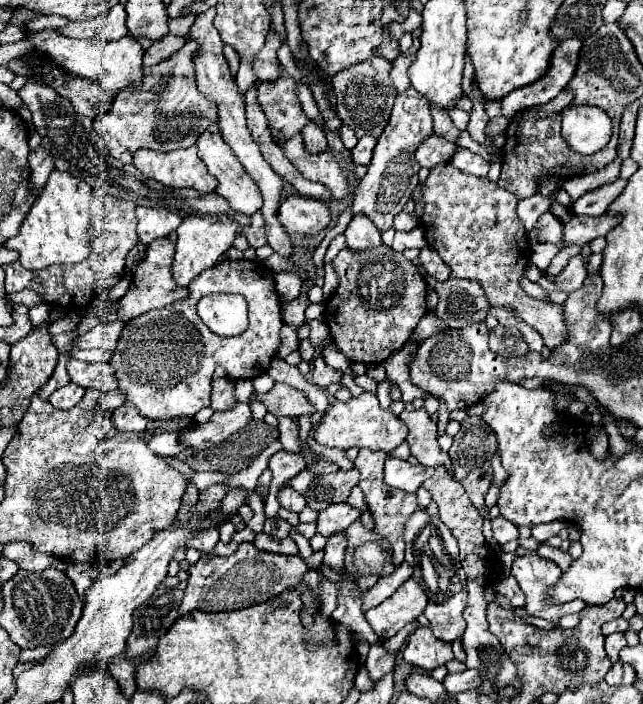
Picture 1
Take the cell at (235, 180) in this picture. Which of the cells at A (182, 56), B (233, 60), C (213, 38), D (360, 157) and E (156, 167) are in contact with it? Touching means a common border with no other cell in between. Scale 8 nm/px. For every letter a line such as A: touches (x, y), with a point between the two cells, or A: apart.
A: touches (199, 136)
B: apart
C: touches (244, 168)
D: apart
E: touches (206, 167)

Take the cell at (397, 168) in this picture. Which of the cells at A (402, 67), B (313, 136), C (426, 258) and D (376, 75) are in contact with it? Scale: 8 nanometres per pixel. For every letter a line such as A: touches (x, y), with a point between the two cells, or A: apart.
A: touches (403, 90)
B: apart
C: apart
D: touches (389, 116)

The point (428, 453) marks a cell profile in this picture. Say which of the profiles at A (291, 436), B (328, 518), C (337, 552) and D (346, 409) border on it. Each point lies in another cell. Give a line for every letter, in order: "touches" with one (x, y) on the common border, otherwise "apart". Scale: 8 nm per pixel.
A: apart
B: apart
C: apart
D: touches (405, 425)

